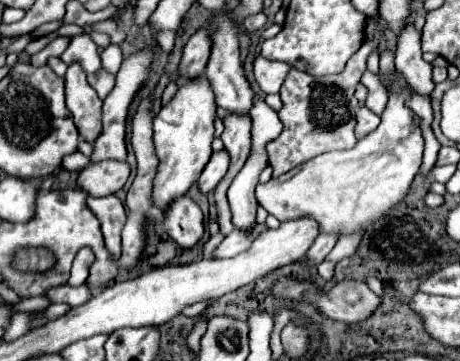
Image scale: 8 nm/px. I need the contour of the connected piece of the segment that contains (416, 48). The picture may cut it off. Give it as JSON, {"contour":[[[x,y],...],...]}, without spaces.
{"contour":[[[406,24],[398,38],[398,50],[396,50],[396,72],[404,76],[408,86],[422,94],[422,96],[432,96],[434,82],[432,82],[432,66],[422,60],[422,50],[420,50],[420,34]]]}

